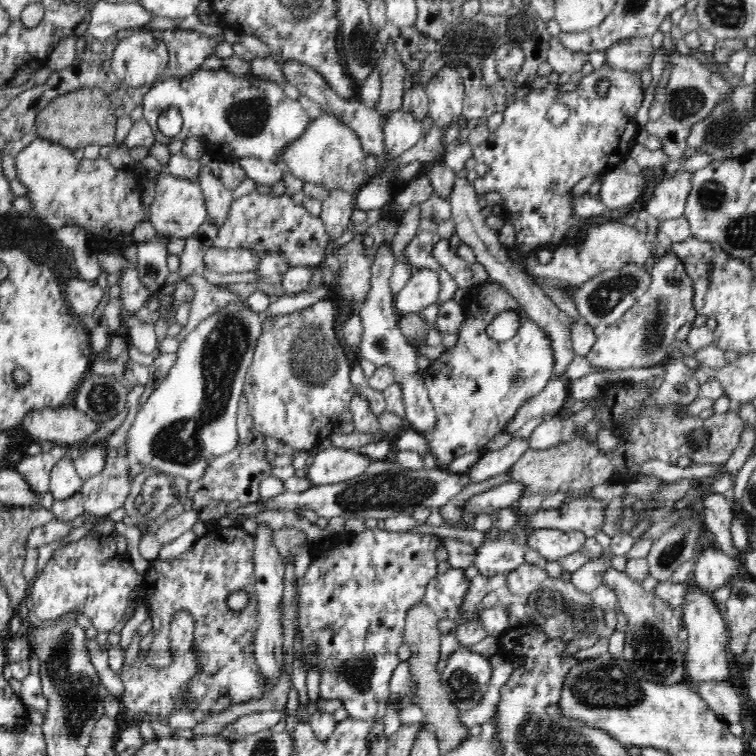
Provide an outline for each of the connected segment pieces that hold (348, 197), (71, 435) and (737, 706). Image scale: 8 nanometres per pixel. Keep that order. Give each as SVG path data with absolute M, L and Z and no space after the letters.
M329 190L329 195L322 201L319 216L328 231L328 242L333 242L348 230L354 210L355 195Z
M71 404L57 409L32 410L19 425L26 432L26 436L31 436L33 442L49 440L71 446L76 442L80 444L84 438L96 432L98 426L100 422L78 411Z
M704 680L696 684L695 689L720 720L726 724L740 722L742 702L738 691L729 680Z

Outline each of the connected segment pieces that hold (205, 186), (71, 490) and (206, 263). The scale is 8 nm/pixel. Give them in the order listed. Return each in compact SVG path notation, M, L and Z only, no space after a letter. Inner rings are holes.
M201 165L198 172L198 184L207 204L207 216L219 229L226 222L230 206L235 200L232 190L227 189L206 165Z
M68 453L53 467L49 476L49 491L54 500L64 500L80 491L83 481L76 473L74 461Z
M214 246L204 253L203 270L220 275L232 272L250 272L257 269L257 256L249 248L222 249Z

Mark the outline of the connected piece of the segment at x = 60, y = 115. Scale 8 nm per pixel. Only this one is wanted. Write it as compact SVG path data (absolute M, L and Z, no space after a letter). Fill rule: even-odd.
M97 87L78 88L72 92L56 96L36 118L35 135L76 150L88 144L108 146L114 142L117 117L111 107L109 96Z

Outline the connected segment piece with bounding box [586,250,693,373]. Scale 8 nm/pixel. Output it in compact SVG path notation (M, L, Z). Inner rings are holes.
M672 250L655 260L650 276L648 290L639 296L636 304L597 336L597 342L586 356L594 368L626 373L629 369L650 369L667 362L670 357L668 349L675 340L676 332L691 318L693 284L684 265Z

